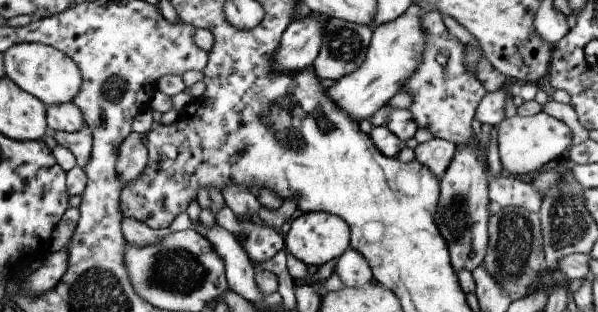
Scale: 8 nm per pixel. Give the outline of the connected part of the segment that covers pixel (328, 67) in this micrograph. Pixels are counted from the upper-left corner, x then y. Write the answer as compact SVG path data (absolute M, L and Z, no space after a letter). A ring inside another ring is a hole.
M340 18L326 19L322 45L319 54L313 61L313 69L316 75L322 79L338 81L344 76L356 71L366 59L367 51L371 42L373 29L370 26L355 24Z

